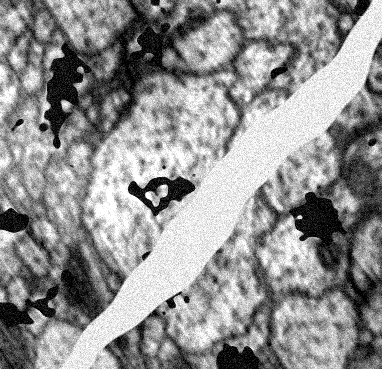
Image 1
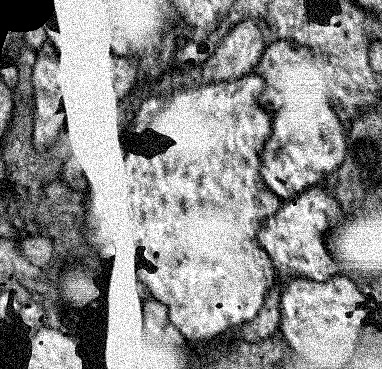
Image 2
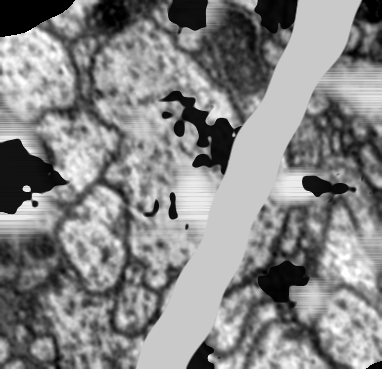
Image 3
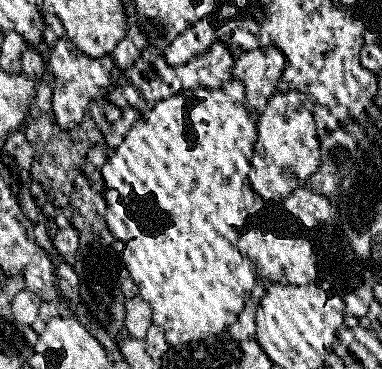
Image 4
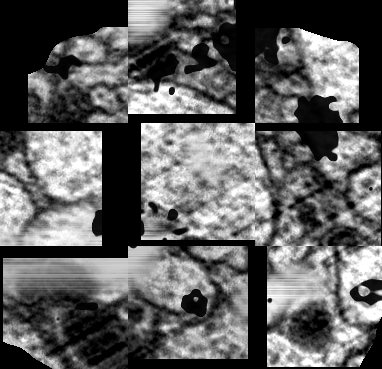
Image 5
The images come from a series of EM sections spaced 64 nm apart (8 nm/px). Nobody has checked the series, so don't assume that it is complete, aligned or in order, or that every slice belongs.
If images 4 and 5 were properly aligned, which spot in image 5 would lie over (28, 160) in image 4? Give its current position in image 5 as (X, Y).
(273, 85)

